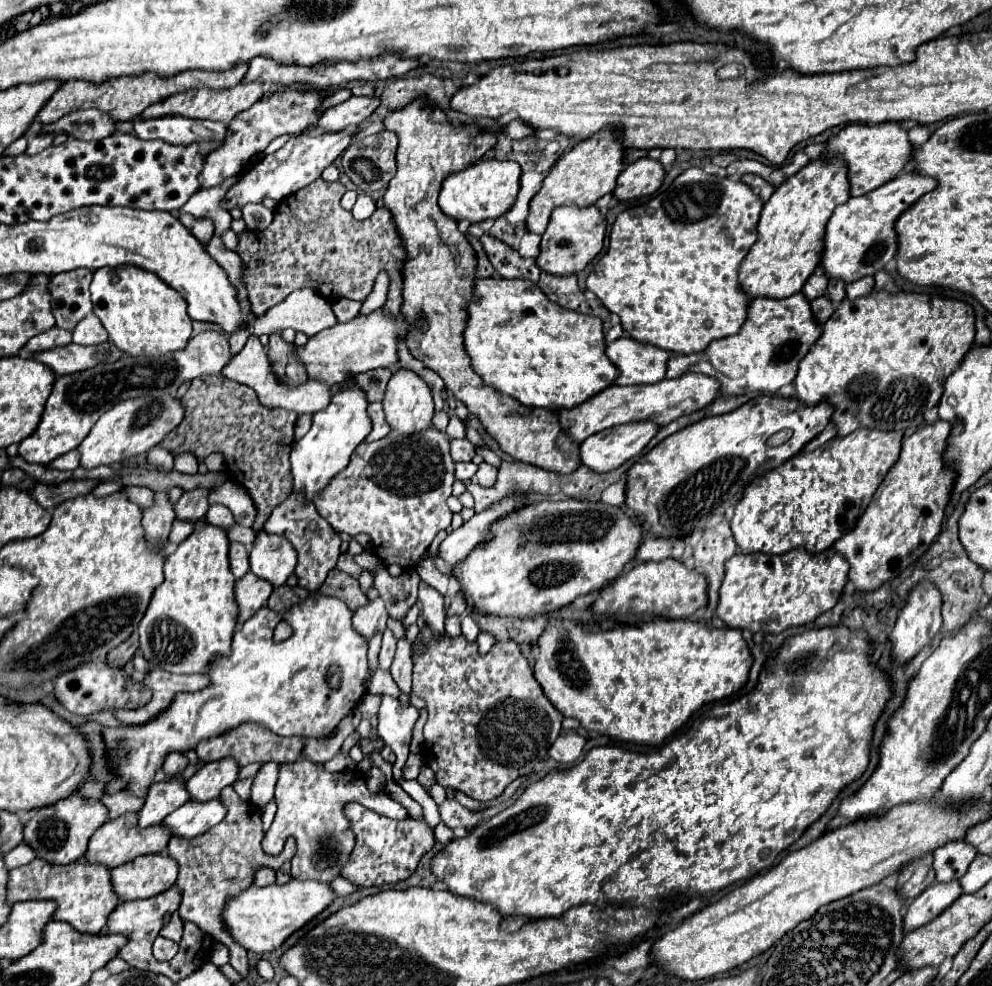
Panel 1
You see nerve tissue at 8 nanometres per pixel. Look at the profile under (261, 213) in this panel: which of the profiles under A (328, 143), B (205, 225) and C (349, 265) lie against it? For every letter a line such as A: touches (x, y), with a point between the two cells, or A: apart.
A: touches (250, 203)
B: apart
C: touches (263, 228)

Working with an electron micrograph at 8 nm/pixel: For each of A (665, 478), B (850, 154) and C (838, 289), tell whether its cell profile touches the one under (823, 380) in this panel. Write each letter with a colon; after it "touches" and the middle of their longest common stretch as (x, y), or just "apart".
A: touches (818, 403)
B: apart
C: touches (839, 303)

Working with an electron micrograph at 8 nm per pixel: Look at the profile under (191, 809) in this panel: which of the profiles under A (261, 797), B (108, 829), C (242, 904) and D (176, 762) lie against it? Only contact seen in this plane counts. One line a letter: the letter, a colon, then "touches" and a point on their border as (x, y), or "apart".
A: apart
B: touches (167, 829)
C: apart
D: apart

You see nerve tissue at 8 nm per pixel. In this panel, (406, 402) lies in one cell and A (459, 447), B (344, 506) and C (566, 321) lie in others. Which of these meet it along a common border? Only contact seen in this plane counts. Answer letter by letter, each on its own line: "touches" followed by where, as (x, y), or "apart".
A: apart
B: touches (410, 434)
C: apart

